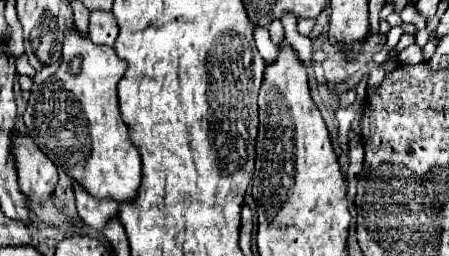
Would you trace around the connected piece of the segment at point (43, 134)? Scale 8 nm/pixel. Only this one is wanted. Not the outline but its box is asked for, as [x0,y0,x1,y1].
[24,26,142,202]

